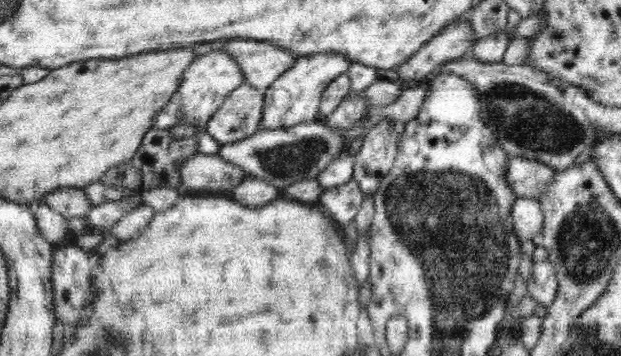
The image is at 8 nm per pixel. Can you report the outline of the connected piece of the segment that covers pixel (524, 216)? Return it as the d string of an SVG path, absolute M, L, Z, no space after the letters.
M517 198L512 210L512 220L520 239L532 239L544 228L544 212L539 200Z

